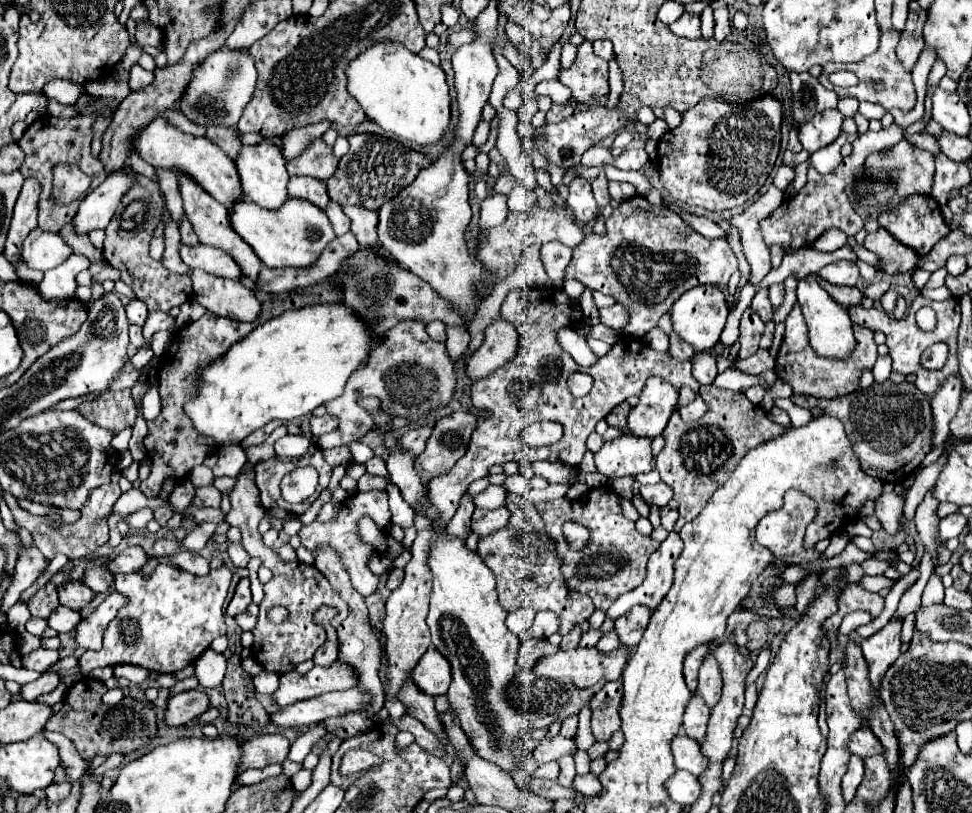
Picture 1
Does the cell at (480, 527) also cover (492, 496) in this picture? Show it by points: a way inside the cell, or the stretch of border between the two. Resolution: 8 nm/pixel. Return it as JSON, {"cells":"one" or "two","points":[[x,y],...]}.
{"cells":"two","points":[[476,508],[495,510],[504,507],[508,504]]}

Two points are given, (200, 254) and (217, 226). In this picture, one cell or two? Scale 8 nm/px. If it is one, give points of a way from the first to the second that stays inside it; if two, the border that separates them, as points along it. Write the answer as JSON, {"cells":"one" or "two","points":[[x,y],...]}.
{"cells":"two","points":[[200,242],[211,247],[218,247],[227,253],[228,256],[231,256],[232,260],[235,260],[235,263],[240,267],[242,280]]}

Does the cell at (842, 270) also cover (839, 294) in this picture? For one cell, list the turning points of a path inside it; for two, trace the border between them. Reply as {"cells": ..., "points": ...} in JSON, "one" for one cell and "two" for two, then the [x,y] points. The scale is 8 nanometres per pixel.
{"cells":"two","points":[[819,277],[825,279],[827,283],[831,283],[831,285],[838,285],[839,287],[851,288],[859,285]]}

